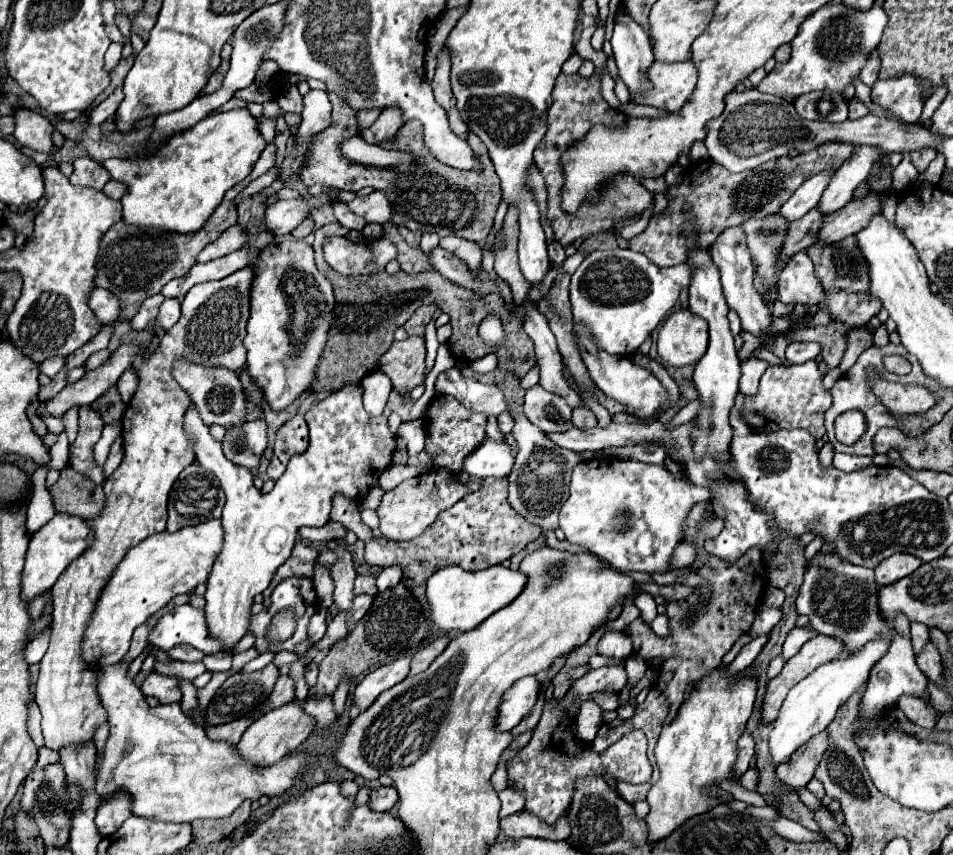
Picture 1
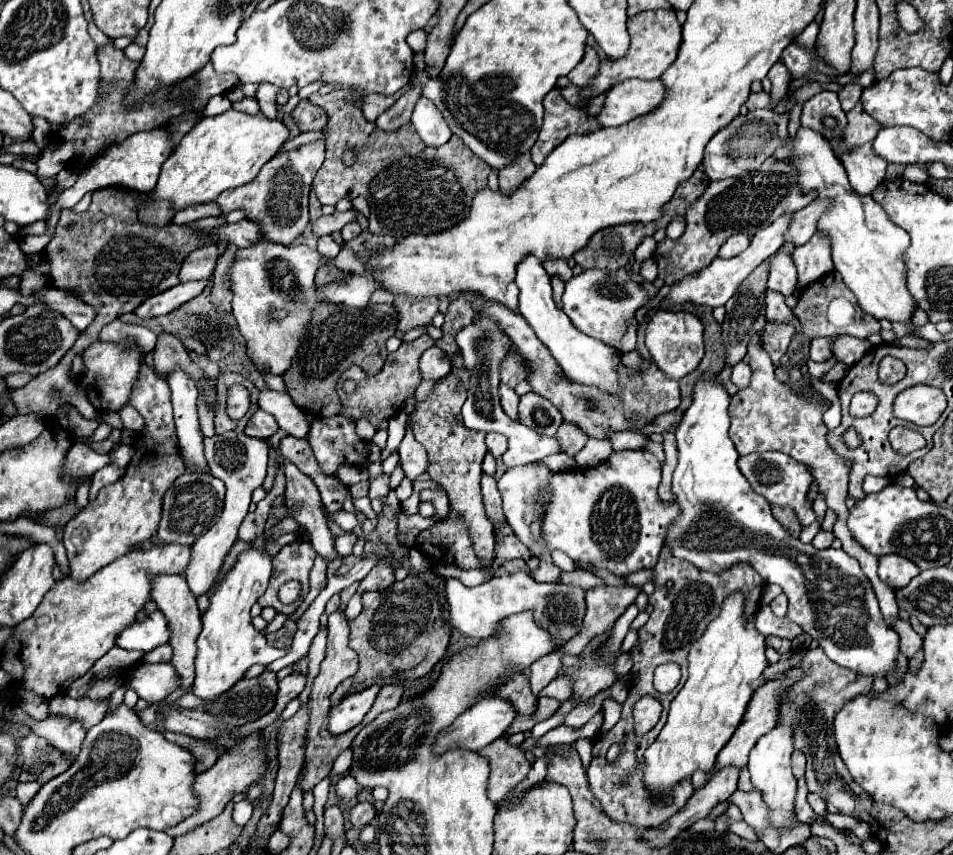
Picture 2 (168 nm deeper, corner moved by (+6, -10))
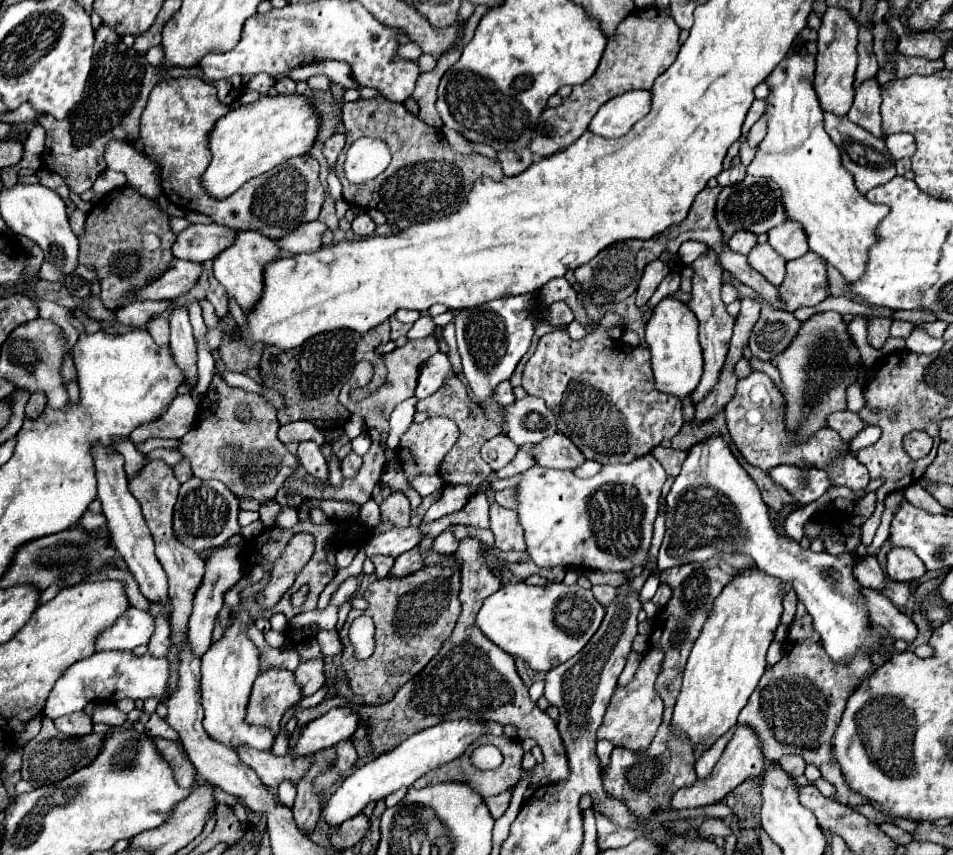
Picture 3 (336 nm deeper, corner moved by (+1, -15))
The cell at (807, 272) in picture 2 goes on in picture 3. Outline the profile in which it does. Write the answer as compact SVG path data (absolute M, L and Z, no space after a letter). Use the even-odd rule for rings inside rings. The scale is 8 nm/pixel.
M808 253L792 263L786 263L786 277L780 291L782 309L794 313L800 307L814 307L828 297L826 261Z

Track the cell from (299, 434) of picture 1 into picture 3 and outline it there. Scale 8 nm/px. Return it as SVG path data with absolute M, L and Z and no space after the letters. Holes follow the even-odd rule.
M302 441L298 447L298 459L314 479L328 481L328 465L320 451L320 445L316 445L314 441Z

